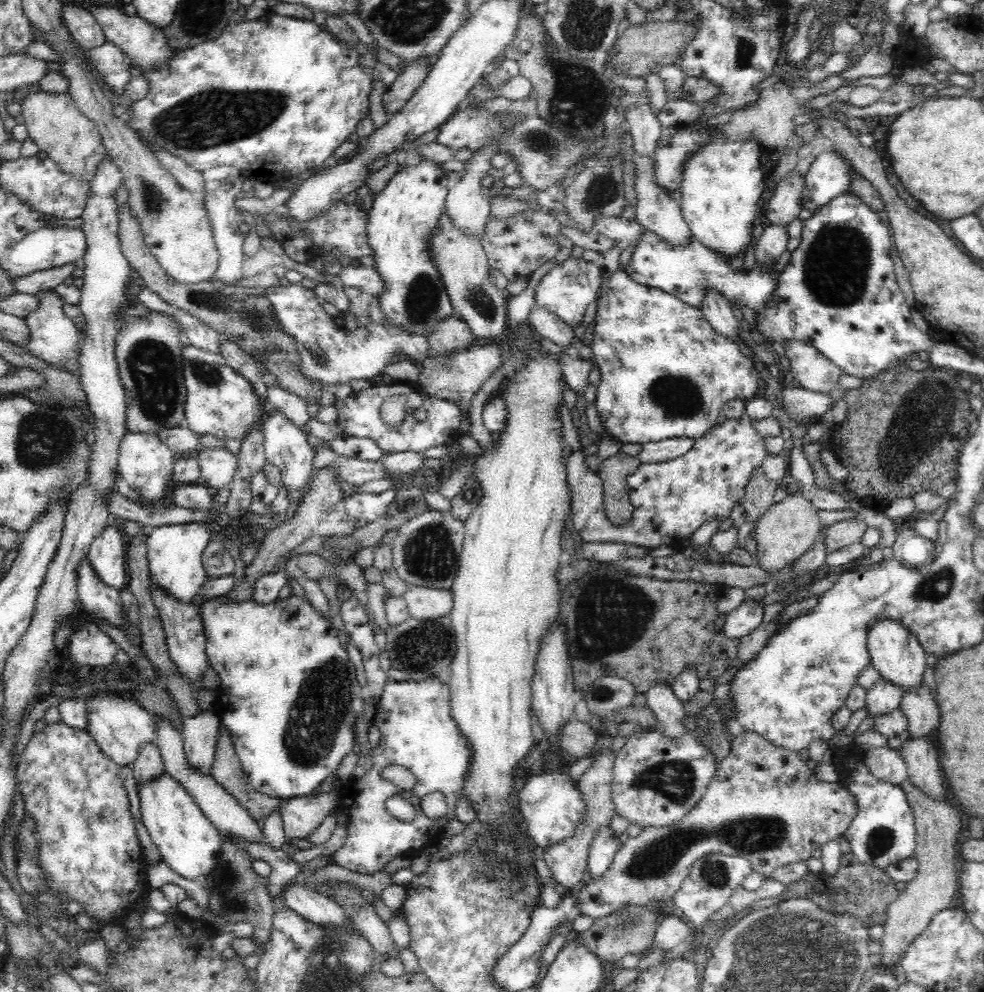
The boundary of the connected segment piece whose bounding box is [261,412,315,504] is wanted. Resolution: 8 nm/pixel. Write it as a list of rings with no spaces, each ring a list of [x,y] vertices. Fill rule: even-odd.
[[[276,412],[274,416],[270,416],[270,420],[263,426],[261,432],[264,437],[265,457],[267,462],[276,466],[281,475],[281,488],[285,488],[290,503],[300,502],[306,494],[303,491],[311,486],[315,470],[313,462],[315,453],[308,445],[308,439],[304,436],[298,426],[291,424],[281,412]]]

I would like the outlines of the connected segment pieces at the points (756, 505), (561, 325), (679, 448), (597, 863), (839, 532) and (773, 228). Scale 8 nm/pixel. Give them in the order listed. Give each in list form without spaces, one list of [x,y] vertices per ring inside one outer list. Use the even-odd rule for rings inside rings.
[[[758,468],[752,476],[752,480],[746,486],[745,497],[741,500],[741,506],[744,508],[745,520],[752,522],[756,526],[757,522],[773,504],[774,492],[778,484],[766,480],[761,468]]]
[[[533,306],[528,319],[533,324],[536,334],[540,335],[540,337],[548,338],[558,347],[566,348],[577,339],[574,328],[568,326],[558,316],[540,306]]]
[[[667,438],[660,442],[647,442],[641,444],[636,458],[641,464],[663,463],[686,454],[686,451],[692,448],[692,444],[692,438]]]
[[[604,826],[596,834],[590,846],[590,858],[587,861],[587,869],[590,869],[592,879],[598,879],[613,863],[619,844],[610,831],[609,826]]]
[[[844,520],[826,527],[826,530],[821,530],[822,543],[826,547],[826,553],[838,550],[860,541],[862,534],[867,529],[866,523],[863,520]]]
[[[776,224],[764,225],[764,232],[754,248],[756,260],[762,265],[776,264],[786,250],[786,242],[786,227]]]

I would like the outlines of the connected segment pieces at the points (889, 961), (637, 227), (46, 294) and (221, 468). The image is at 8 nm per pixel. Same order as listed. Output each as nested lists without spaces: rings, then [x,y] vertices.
[[[902,781],[901,789],[906,793],[906,800],[912,808],[916,828],[916,849],[913,856],[919,863],[918,874],[905,890],[901,891],[897,900],[886,910],[887,918],[883,924],[883,934],[880,938],[881,953],[874,958],[874,966],[880,972],[888,972],[900,964],[907,948],[917,936],[926,930],[933,916],[943,909],[948,909],[954,900],[959,887],[956,876],[956,834],[960,832],[960,816],[950,806],[950,802],[934,802],[934,799],[923,793],[912,781]]]
[[[622,216],[602,217],[596,221],[595,228],[624,247],[637,245],[643,233],[643,226],[638,220],[630,221]]]
[[[54,288],[42,290],[34,294],[38,299],[36,309],[34,309],[25,319],[30,329],[30,344],[25,346],[30,354],[40,358],[54,368],[79,376],[81,344],[80,334],[70,319],[64,313],[64,300]]]
[[[226,447],[201,450],[198,453],[198,460],[205,487],[218,491],[232,486],[238,468],[237,458]]]

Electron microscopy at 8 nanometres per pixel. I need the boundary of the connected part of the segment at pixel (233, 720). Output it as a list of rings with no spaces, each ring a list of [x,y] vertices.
[[[227,594],[208,598],[203,601],[199,608],[203,628],[205,630],[206,654],[210,668],[220,676],[221,687],[216,692],[217,701],[212,711],[220,717],[220,722],[226,733],[230,735],[230,741],[234,745],[234,752],[238,755],[242,770],[248,777],[248,783],[262,794],[274,796],[279,799],[305,797],[314,794],[319,789],[320,783],[324,782],[328,776],[340,766],[342,758],[354,750],[354,745],[358,744],[355,737],[355,720],[362,714],[364,698],[360,694],[360,685],[356,679],[356,669],[354,664],[348,659],[344,646],[338,638],[338,630],[333,624],[326,620],[321,613],[318,613],[308,600],[300,599],[294,595],[285,600],[277,599],[270,604],[260,605],[256,601],[231,600]]]

